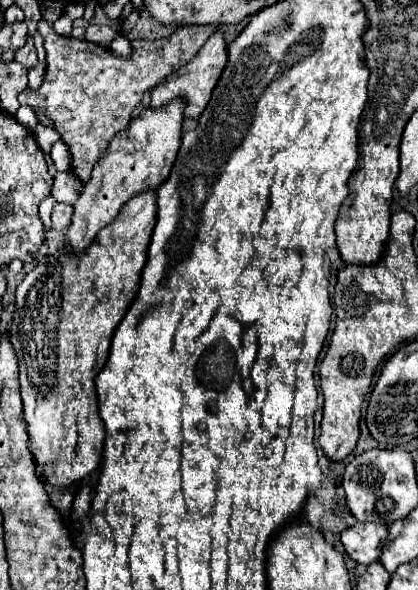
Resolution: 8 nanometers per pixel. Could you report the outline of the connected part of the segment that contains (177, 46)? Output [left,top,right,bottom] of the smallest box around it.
[19,21,215,181]

